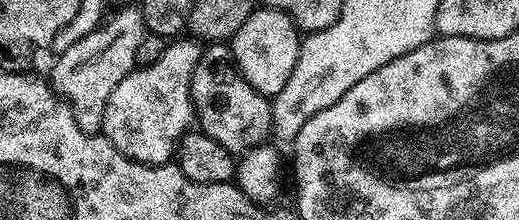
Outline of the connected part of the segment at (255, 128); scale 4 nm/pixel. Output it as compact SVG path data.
M214 42L202 49L199 64L191 76L191 96L200 133L211 136L211 140L219 140L219 144L234 156L256 149L270 137L273 128L270 99L247 84L245 77L237 71L232 49L226 43Z

